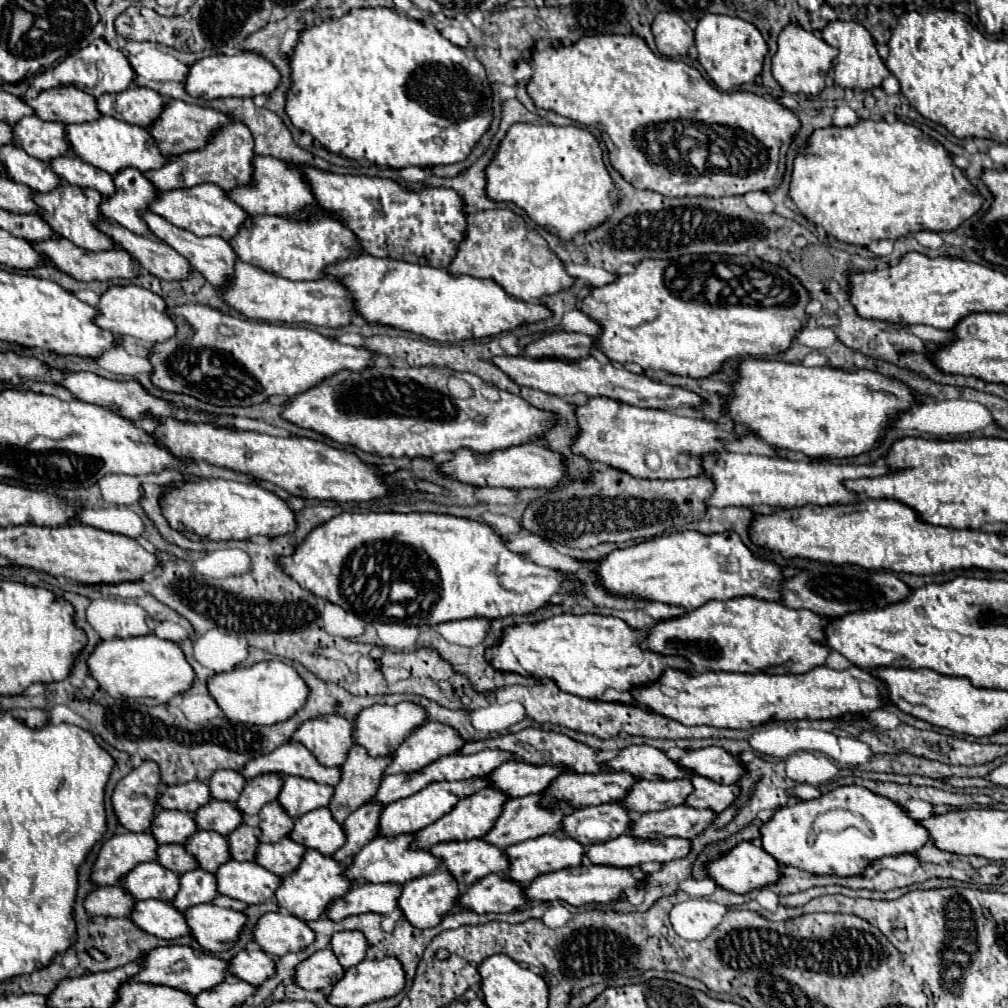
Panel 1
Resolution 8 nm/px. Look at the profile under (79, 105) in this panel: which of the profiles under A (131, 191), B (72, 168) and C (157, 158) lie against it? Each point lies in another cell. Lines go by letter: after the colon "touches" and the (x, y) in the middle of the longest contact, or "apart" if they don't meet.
A: apart
B: apart
C: touches (84, 122)

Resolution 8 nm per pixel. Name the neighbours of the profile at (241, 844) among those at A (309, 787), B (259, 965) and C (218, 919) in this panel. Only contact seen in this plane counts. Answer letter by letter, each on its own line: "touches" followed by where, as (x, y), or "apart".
A: apart
B: apart
C: apart

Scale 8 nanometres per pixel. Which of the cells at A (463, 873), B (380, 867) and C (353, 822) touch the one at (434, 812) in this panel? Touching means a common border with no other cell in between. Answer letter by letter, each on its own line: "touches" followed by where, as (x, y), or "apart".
A: apart
B: touches (396, 834)
C: touches (379, 820)

